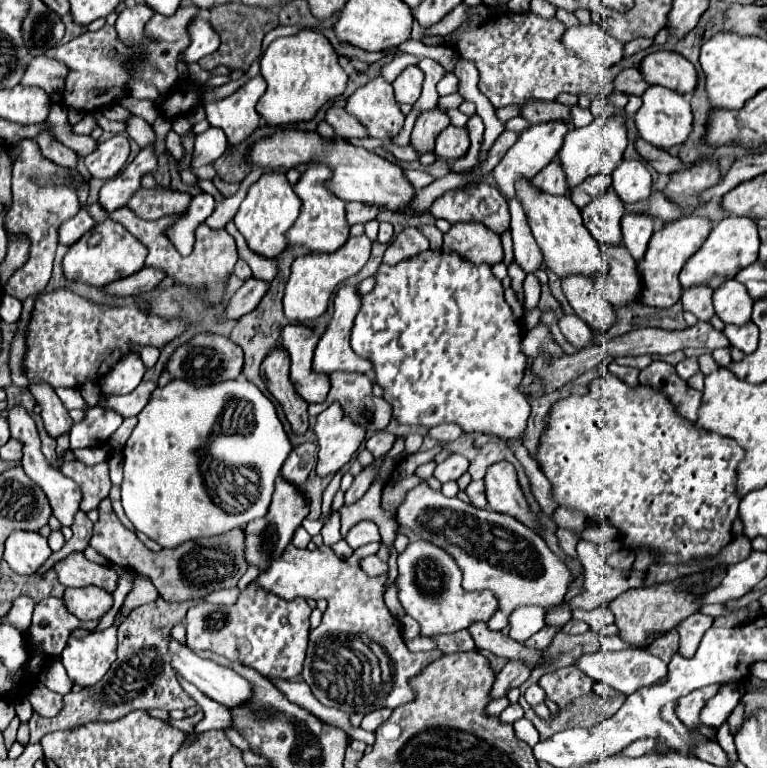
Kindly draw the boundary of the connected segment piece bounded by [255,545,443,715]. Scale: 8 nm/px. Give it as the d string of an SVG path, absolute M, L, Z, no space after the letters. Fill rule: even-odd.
M289 545L283 553L283 557L277 557L271 561L269 569L261 573L255 583L271 591L277 597L283 597L291 601L296 597L305 599L327 599L327 609L323 613L321 625L317 629L311 629L309 633L309 647L307 647L307 659L303 663L303 679L311 687L311 693L319 703L325 707L335 707L345 713L361 713L367 715L375 709L395 709L399 705L405 705L415 699L413 687L409 681L417 677L429 663L437 661L443 653L435 649L433 653L411 653L403 639L401 639L401 625L399 621L389 613L389 609L383 603L383 583L387 577L369 577L359 569L359 561L367 555L375 555L377 549L365 549L359 547L353 551L349 559L341 559L333 553L331 547L319 547L315 551L309 549L297 549L295 545Z

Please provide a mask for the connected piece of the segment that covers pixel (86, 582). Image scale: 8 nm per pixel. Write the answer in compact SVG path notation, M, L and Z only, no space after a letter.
M71 553L63 561L59 561L53 567L59 575L59 581L65 587L101 587L107 593L113 593L117 589L119 575L109 565L97 565L85 559L83 553Z

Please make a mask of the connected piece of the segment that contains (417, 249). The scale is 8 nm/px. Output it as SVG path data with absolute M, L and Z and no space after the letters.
M405 229L401 231L399 235L393 237L391 245L387 247L385 251L385 257L383 257L383 263L387 265L397 265L405 259L413 259L415 255L423 253L429 249L429 241L421 235L419 229Z

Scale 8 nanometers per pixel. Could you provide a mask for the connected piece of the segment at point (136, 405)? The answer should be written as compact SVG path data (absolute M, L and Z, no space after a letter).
M143 381L135 391L127 393L127 395L107 395L107 397L99 395L97 405L115 411L121 417L133 417L133 415L139 415L139 411L147 405L155 387L157 385L153 381Z

